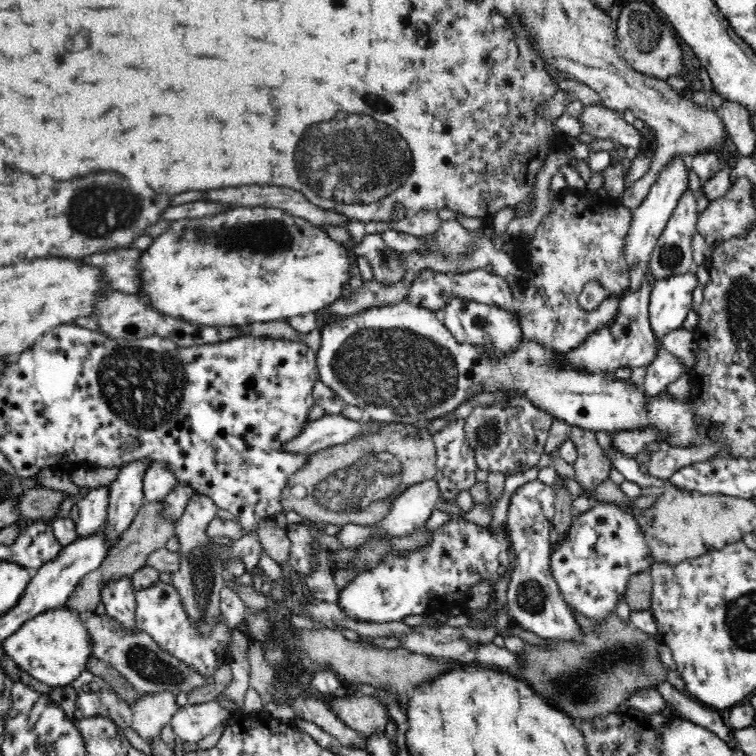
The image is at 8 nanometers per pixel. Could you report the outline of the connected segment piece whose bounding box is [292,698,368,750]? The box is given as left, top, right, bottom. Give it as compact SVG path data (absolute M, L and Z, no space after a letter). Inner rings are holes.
M298 698L292 706L292 710L302 716L304 720L308 722L314 722L316 726L320 726L324 732L332 734L334 738L338 738L342 742L342 746L348 746L348 748L356 748L356 750L368 750L368 740L352 730L350 726L346 726L342 720L338 720L322 702L316 702L316 700L302 700Z

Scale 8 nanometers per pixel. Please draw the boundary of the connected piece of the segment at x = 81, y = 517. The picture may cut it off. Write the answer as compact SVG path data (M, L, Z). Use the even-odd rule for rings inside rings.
M106 486L102 488L90 488L88 494L76 502L74 510L70 512L70 520L76 526L78 536L94 534L98 528L102 528L108 520L108 506L110 506L110 490Z

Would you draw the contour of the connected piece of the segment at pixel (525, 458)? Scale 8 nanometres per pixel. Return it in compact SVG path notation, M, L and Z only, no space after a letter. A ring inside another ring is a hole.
M526 398L510 402L494 402L492 406L476 406L466 420L466 440L476 454L478 470L502 472L506 476L526 472L546 458L546 440L554 418L530 404Z

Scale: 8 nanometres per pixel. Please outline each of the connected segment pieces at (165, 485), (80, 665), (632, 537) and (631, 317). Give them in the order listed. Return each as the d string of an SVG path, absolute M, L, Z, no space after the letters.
M152 462L152 466L146 470L146 476L144 476L146 502L154 504L154 502L162 500L176 484L180 484L180 480L176 478L176 474L170 468L170 464Z
M64 608L46 610L32 620L28 620L14 636L2 642L4 652L12 658L20 668L32 674L36 680L44 682L46 686L68 686L72 684L82 672L88 672L88 664L96 656L94 640L90 628L80 612Z
M594 500L590 510L580 514L574 510L570 528L556 544L558 546L550 556L550 570L562 600L570 612L580 612L600 624L606 624L610 616L616 616L618 604L626 600L630 578L650 572L656 564L644 528L636 522L636 514L624 512L618 504Z
M644 274L644 282L638 290L630 290L622 296L620 302L620 310L618 310L618 318L610 324L604 326L602 330L594 332L580 348L572 350L570 354L566 354L566 358L570 358L570 362L576 362L592 372L616 372L618 368L638 368L638 366L650 366L650 362L654 360L656 354L656 344L654 344L654 332L652 332L652 324L650 324L650 294L652 294L652 282L646 278Z

